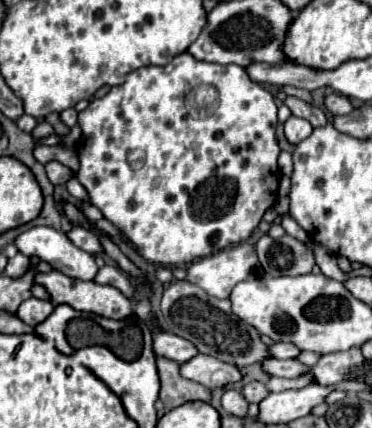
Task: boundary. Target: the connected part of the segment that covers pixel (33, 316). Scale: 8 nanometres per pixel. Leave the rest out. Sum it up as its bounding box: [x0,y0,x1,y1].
[17,298,55,326]

